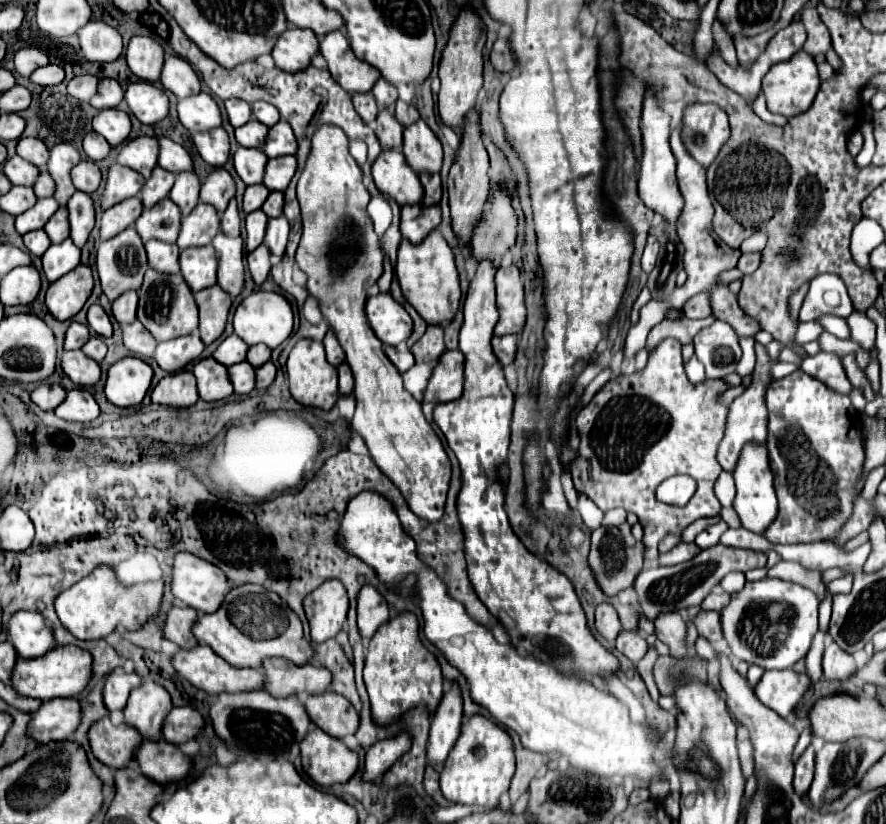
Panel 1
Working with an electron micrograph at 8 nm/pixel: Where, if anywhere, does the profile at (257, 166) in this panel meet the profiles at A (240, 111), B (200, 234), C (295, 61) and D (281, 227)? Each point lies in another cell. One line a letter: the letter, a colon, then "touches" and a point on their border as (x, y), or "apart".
A: apart
B: apart
C: apart
D: apart

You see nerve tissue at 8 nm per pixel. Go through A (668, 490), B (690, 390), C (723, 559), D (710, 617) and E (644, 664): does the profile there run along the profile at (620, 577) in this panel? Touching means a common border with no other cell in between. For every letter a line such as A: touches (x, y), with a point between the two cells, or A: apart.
A: apart
B: touches (642, 555)
C: touches (637, 574)
D: apart
E: apart

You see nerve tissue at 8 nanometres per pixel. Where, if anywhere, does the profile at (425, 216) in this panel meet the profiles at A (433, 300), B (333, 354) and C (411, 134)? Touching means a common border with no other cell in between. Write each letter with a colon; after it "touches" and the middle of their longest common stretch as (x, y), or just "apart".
A: touches (422, 240)
B: apart
C: apart

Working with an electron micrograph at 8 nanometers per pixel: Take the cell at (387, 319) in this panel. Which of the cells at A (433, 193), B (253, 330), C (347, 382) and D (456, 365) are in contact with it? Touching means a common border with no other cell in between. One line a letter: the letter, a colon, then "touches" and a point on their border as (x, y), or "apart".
A: apart
B: apart
C: apart
D: apart

